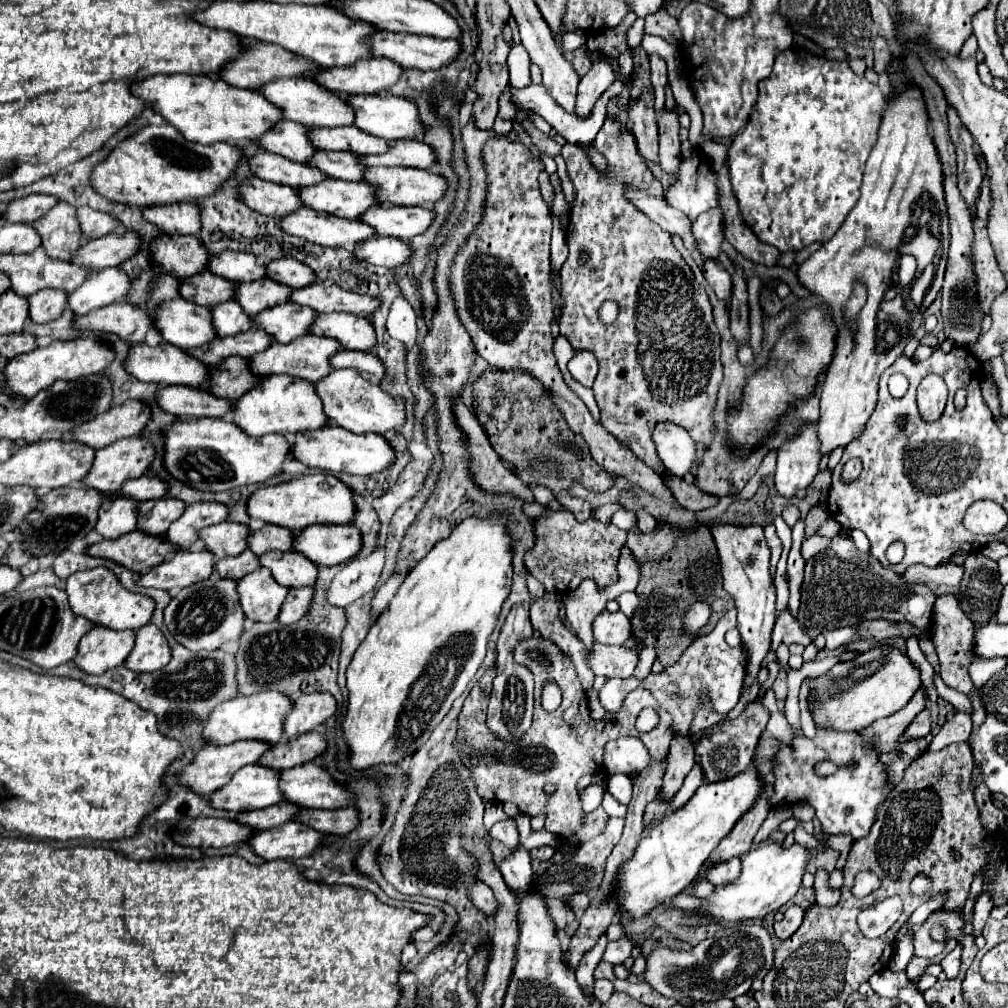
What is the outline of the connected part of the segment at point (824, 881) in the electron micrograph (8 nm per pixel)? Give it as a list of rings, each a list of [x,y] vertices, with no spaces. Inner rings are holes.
[[[818,870],[814,890],[816,890],[816,904],[820,906],[836,906],[840,900],[840,892],[828,888],[828,872],[824,870]]]

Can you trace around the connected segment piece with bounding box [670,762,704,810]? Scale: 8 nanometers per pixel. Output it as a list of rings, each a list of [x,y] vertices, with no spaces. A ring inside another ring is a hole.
[[[696,762],[694,768],[692,768],[692,770],[688,772],[688,776],[684,778],[682,788],[676,792],[676,796],[674,796],[672,804],[670,804],[670,810],[682,808],[682,806],[688,802],[688,798],[696,792],[696,788],[698,788],[702,782],[704,782],[704,774],[702,774],[702,770],[700,770],[700,762]]]

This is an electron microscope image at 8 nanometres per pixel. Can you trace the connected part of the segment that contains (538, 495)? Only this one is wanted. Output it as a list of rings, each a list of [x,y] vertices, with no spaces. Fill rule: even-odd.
[[[536,486],[532,492],[534,492],[536,502],[540,502],[540,504],[544,504],[544,506],[548,506],[552,500],[556,500],[556,496],[552,494],[552,490],[548,490],[546,486]]]

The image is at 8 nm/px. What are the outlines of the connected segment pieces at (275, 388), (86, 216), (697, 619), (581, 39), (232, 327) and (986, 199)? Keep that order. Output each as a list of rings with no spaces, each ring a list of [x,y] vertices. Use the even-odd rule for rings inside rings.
[[[268,374],[256,390],[250,390],[234,402],[234,422],[250,436],[264,436],[272,432],[294,436],[328,426],[328,416],[322,410],[320,398],[316,398],[312,382],[288,374]]]
[[[80,206],[76,212],[78,212],[82,232],[90,240],[106,236],[106,234],[116,232],[116,230],[122,230],[122,222],[118,218],[114,218],[112,214],[92,210],[90,206]]]
[[[694,602],[686,612],[684,612],[684,634],[686,636],[694,636],[712,616],[712,610],[706,602]]]
[[[581,29],[569,31],[562,37],[562,46],[564,51],[575,50],[586,42],[586,31]]]
[[[228,300],[224,304],[214,306],[212,310],[214,326],[220,336],[236,336],[242,330],[252,330],[252,316],[244,314],[244,308],[236,300]]]
[[[982,186],[980,198],[976,205],[976,216],[979,219],[987,220],[991,208],[991,191],[988,186]]]

